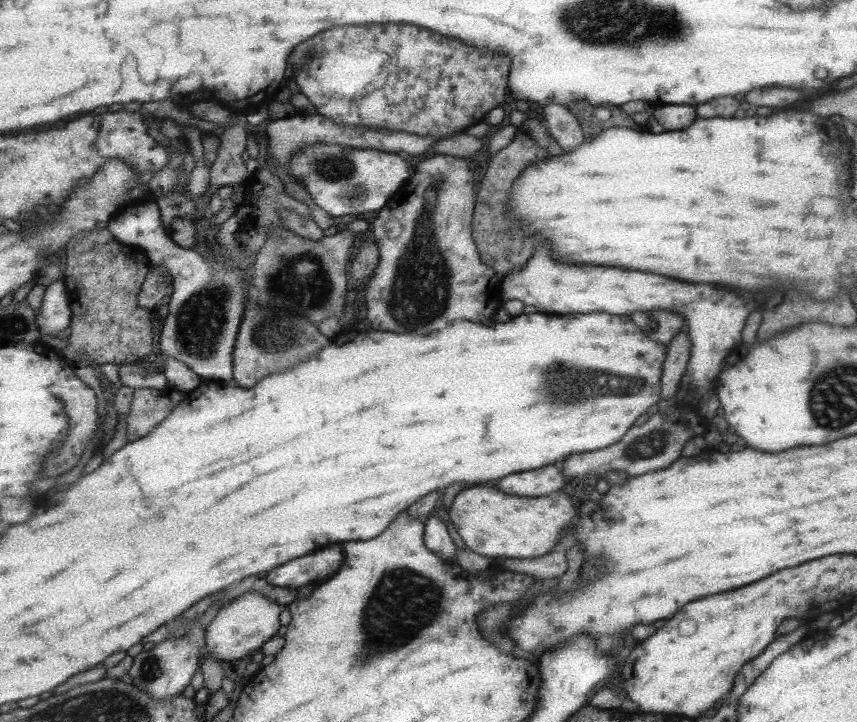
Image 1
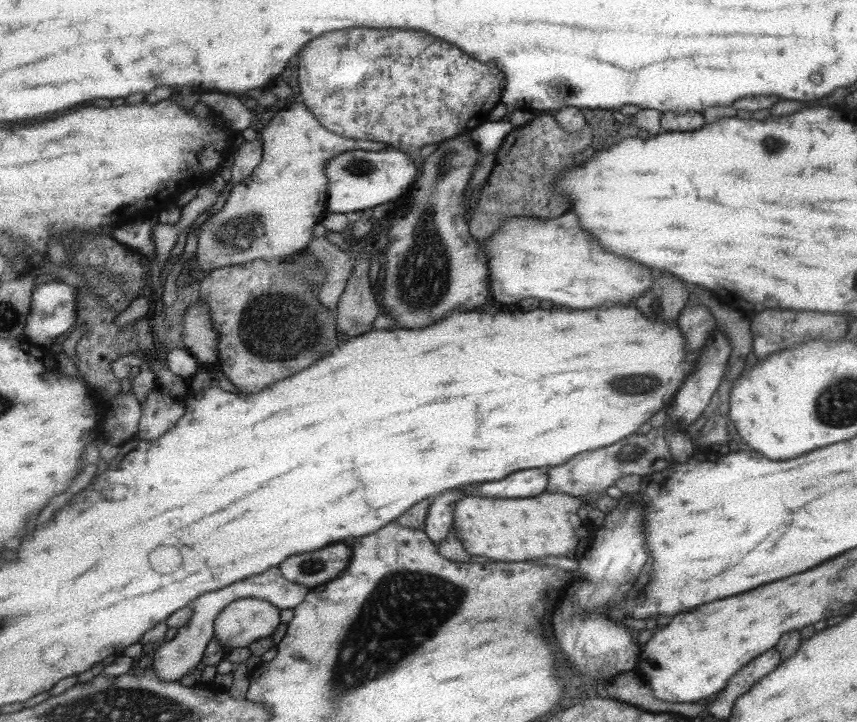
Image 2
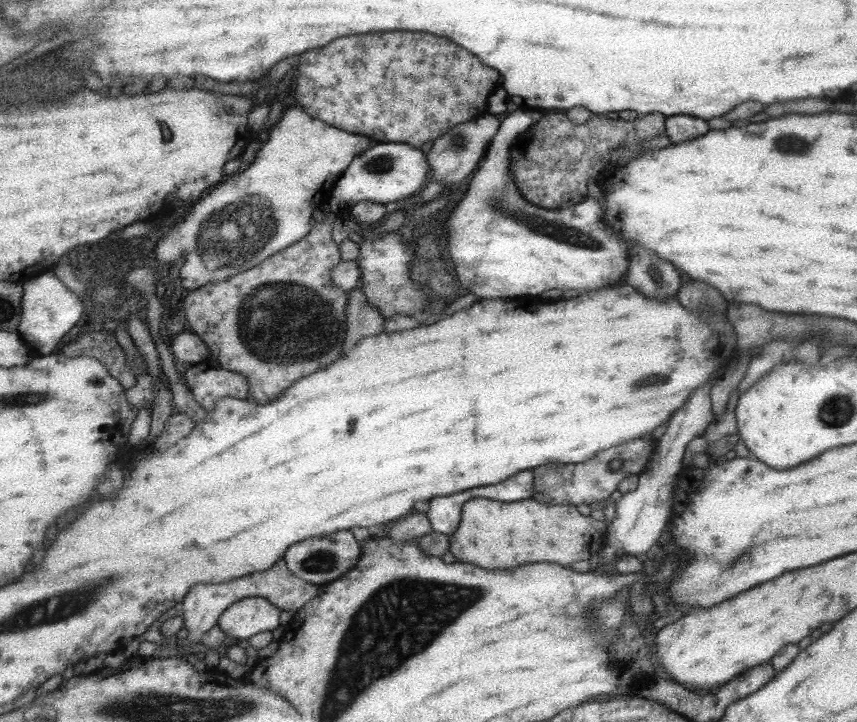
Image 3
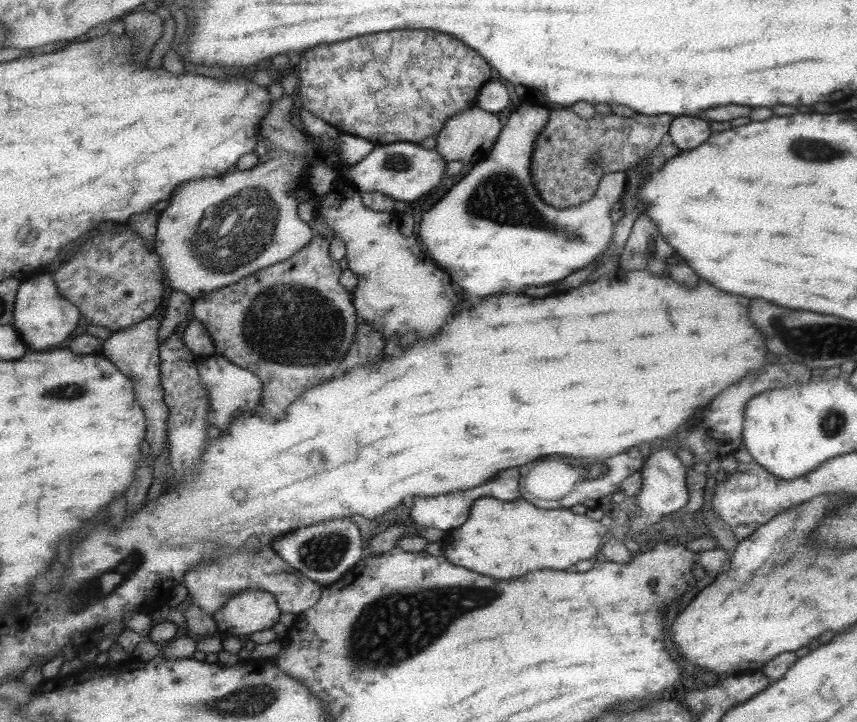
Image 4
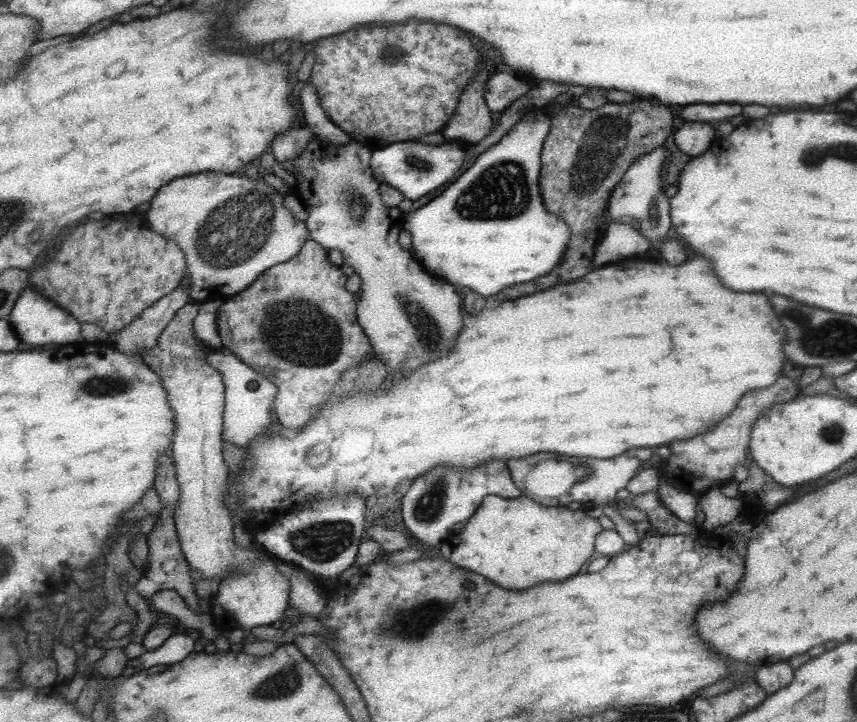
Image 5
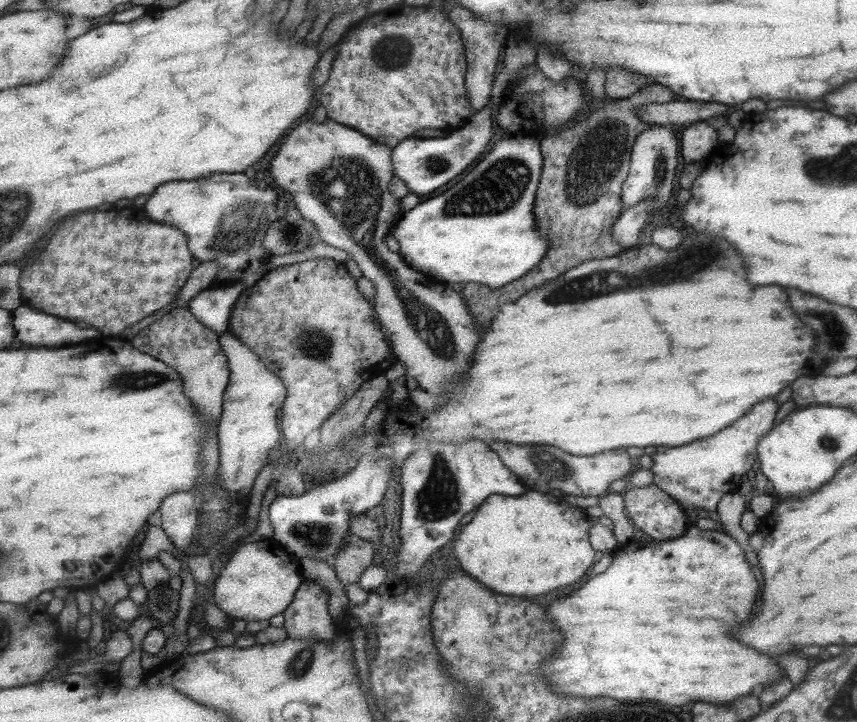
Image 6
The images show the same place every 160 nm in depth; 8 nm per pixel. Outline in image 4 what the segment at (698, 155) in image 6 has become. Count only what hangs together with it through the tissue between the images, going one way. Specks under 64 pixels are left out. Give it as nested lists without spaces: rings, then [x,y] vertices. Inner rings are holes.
[[[677,116],[669,125],[672,143],[680,150],[691,150],[709,138],[709,126],[701,116]]]

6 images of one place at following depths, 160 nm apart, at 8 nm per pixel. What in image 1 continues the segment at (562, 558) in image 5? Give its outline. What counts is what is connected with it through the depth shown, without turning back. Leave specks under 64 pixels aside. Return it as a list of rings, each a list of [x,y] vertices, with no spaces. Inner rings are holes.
[[[469,488],[453,496],[449,508],[451,524],[471,552],[505,558],[535,558],[551,552],[559,544],[561,532],[571,524],[575,506],[566,493],[547,497],[517,498],[493,488]]]

